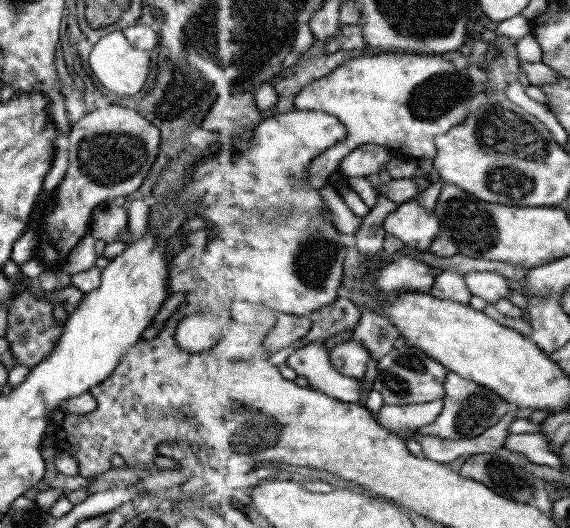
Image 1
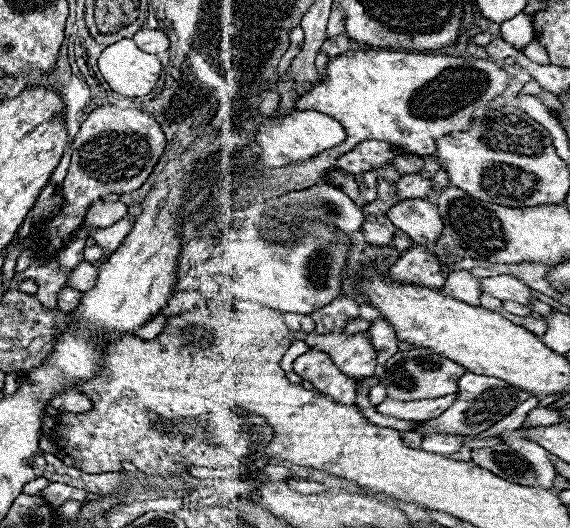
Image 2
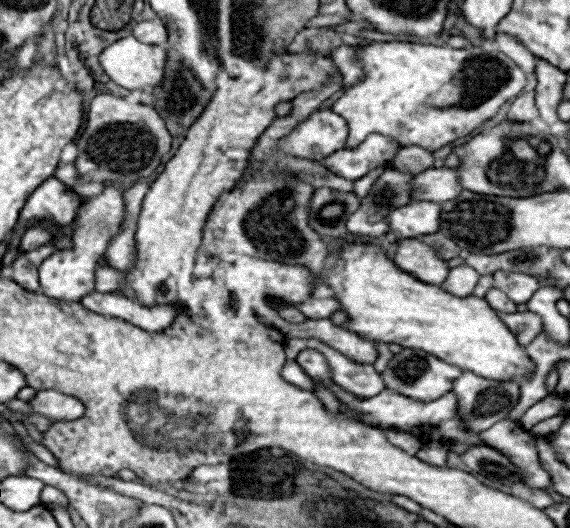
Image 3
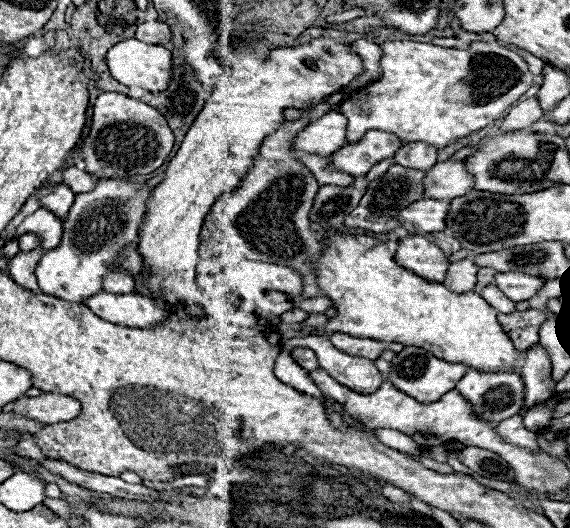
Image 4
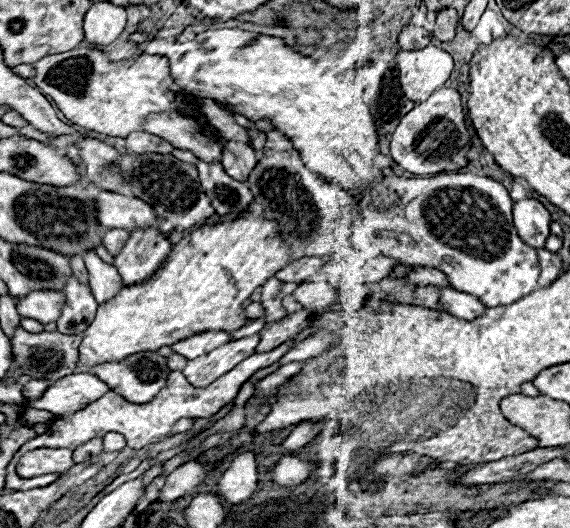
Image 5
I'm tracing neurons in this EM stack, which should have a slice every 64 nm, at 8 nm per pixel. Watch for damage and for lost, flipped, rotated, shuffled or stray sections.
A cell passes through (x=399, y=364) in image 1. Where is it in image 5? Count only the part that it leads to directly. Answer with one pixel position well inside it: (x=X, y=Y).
(x=140, y=378)

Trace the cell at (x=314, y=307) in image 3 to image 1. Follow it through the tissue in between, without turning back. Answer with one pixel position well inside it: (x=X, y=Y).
(x=343, y=316)

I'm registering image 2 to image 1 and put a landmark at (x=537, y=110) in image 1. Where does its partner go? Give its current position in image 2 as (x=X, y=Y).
(x=539, y=111)

